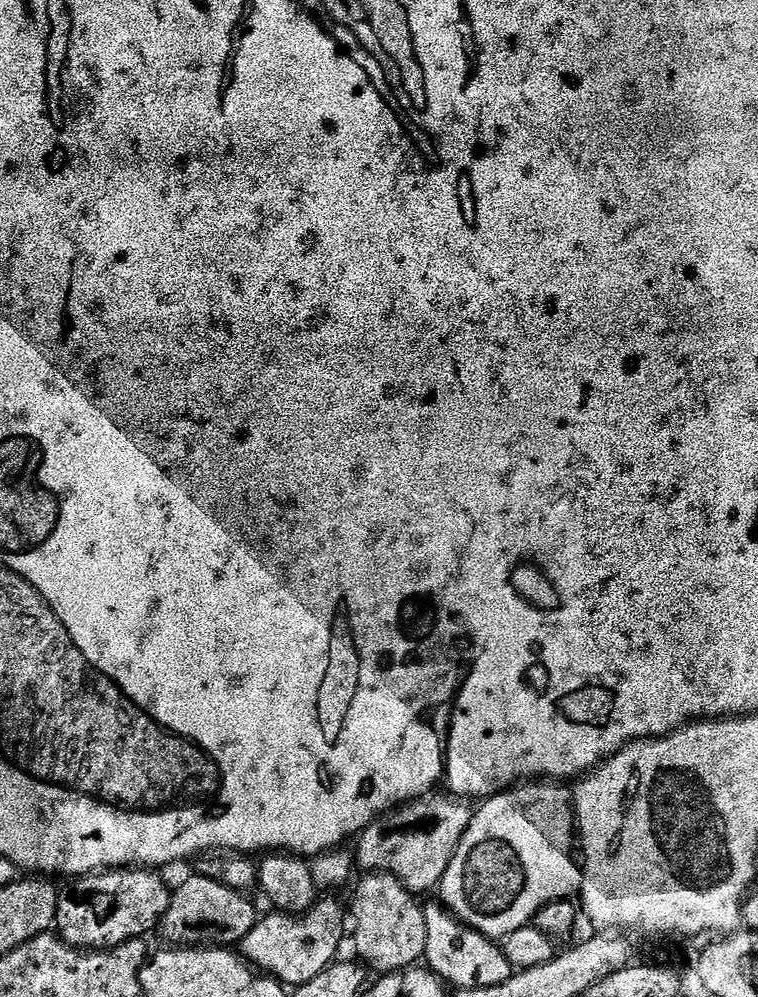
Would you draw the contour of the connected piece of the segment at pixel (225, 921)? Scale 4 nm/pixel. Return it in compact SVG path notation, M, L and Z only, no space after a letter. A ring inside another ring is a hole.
M199 874L192 877L179 889L173 891L172 901L158 929L168 946L177 948L202 948L205 946L236 946L250 934L258 913L247 900L243 891L226 886Z

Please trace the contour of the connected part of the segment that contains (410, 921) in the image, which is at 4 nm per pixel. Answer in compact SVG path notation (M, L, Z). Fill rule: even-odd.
M374 872L361 877L360 885L352 896L352 908L350 904L351 919L352 916L356 919L356 952L361 956L359 959L369 969L372 967L376 974L403 972L419 965L426 950L426 918L421 901L408 892L389 872Z

